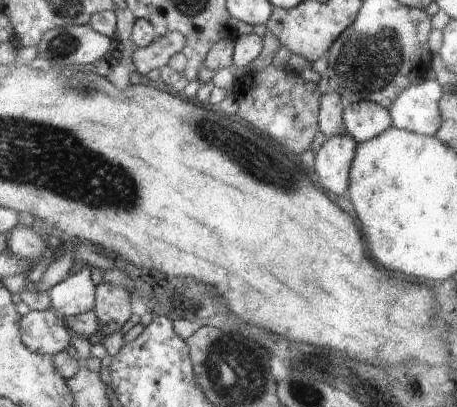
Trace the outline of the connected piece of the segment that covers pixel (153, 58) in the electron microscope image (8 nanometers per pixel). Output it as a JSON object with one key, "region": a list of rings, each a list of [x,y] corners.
{"region":[[[177,31],[165,36],[157,36],[146,47],[137,47],[133,54],[135,68],[141,75],[146,75],[155,68],[162,69],[169,59],[185,48],[186,38]]]}

